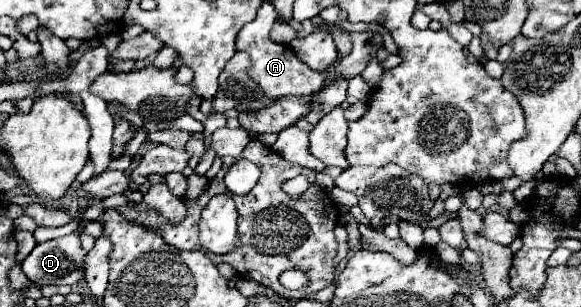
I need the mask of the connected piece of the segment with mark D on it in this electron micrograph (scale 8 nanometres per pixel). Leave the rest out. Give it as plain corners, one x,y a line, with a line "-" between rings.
71,233
45,243
37,243
21,263
23,273
37,285
65,285
67,277
85,269
85,249
79,235

